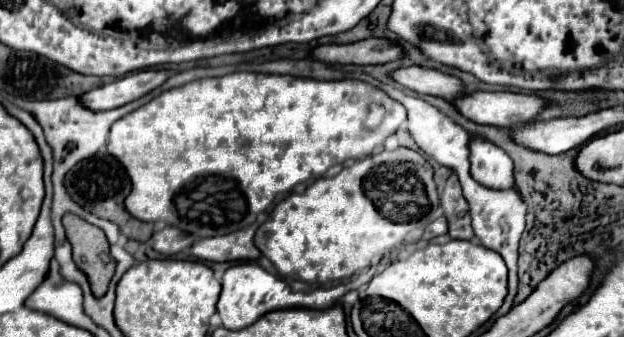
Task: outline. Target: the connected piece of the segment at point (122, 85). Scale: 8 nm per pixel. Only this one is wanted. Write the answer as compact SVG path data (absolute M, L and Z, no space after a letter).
M140 70L132 72L124 78L118 78L112 84L104 84L100 88L94 88L82 96L82 102L90 110L108 110L124 106L132 100L142 98L144 94L152 92L154 88L162 86L176 70Z

